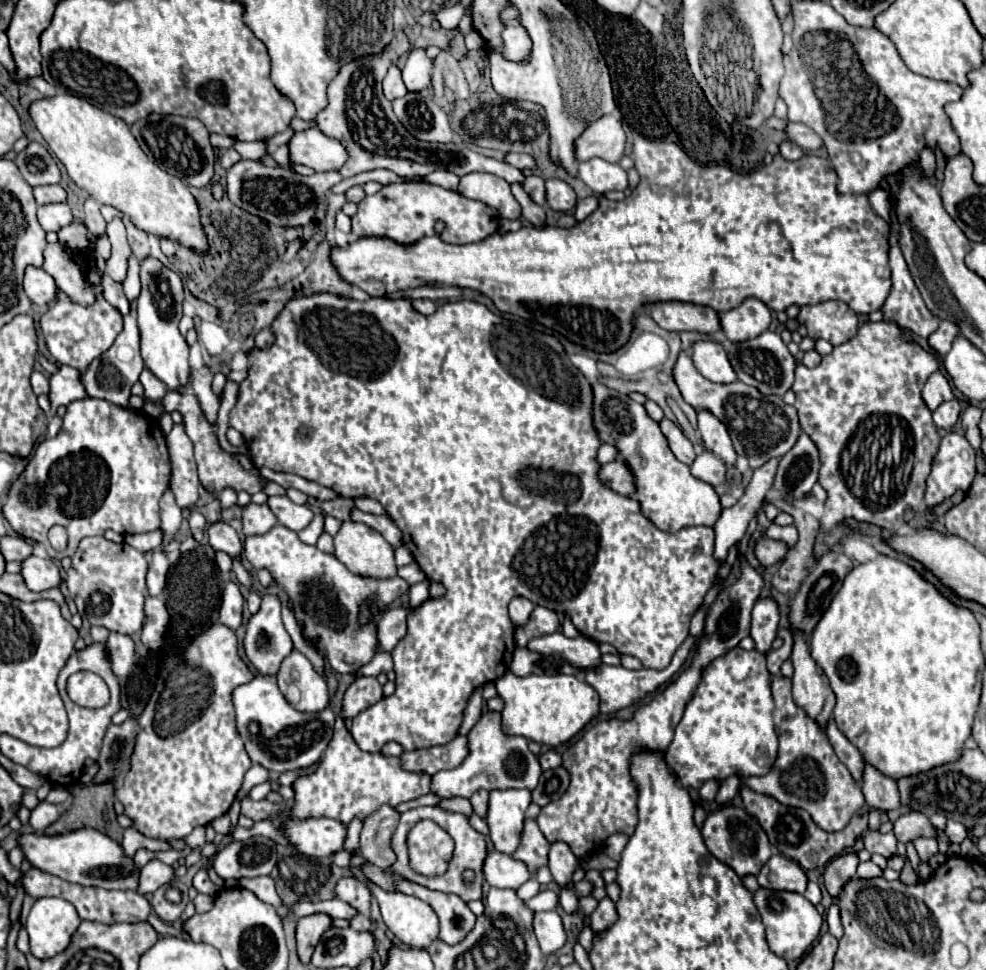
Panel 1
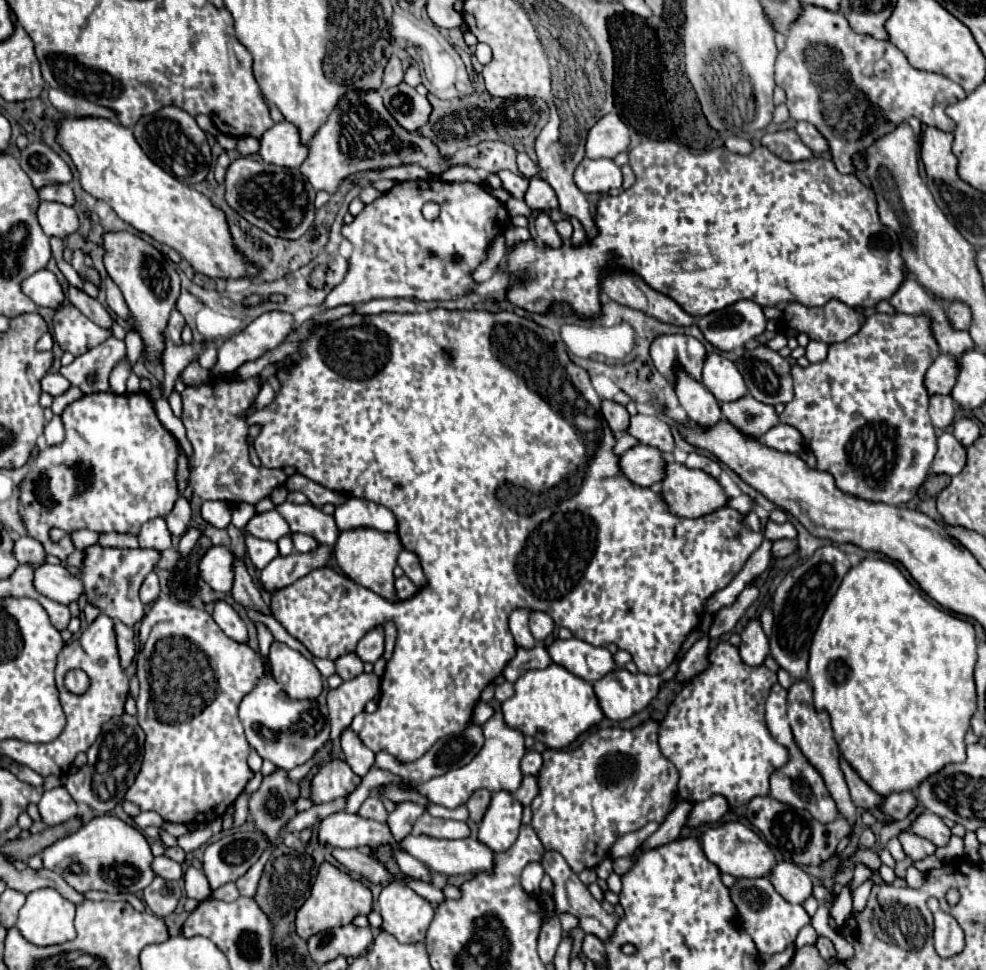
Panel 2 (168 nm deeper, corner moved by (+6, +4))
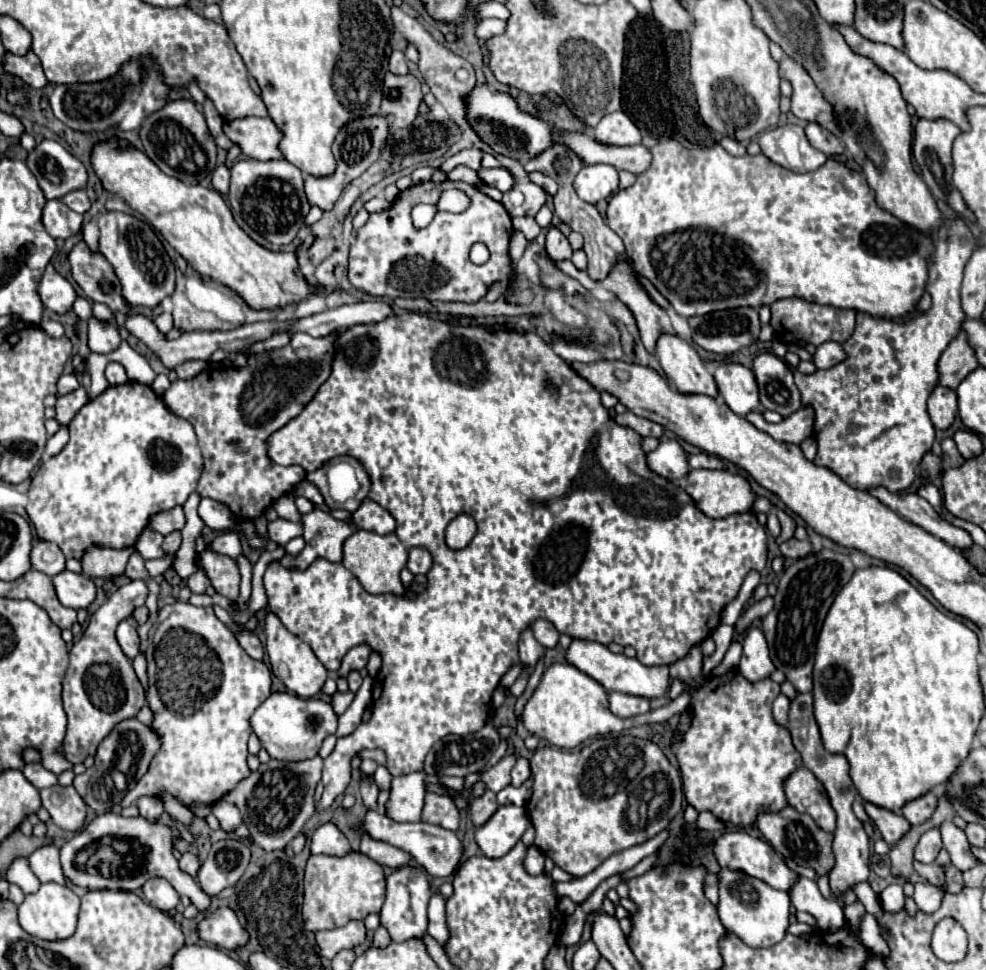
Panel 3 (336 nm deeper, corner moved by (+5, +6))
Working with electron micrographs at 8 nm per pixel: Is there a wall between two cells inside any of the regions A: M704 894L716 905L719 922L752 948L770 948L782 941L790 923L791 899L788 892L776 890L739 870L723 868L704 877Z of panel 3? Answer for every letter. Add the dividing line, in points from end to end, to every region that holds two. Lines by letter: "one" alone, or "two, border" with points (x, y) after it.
A: two, border (717, 873), (718, 900), (716, 905)

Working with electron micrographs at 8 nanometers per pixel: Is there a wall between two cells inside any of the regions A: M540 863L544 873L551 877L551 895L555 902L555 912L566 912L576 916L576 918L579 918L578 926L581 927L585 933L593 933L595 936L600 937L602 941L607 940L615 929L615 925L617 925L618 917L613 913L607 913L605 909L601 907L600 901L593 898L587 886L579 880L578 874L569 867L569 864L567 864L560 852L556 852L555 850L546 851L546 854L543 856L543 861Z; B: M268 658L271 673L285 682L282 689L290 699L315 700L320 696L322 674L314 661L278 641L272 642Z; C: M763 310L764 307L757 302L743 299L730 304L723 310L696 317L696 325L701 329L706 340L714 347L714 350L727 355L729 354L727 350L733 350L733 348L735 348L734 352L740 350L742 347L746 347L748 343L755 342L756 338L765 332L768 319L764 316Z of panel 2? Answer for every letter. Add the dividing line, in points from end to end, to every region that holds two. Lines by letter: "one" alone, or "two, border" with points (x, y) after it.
A: one
B: one
C: one

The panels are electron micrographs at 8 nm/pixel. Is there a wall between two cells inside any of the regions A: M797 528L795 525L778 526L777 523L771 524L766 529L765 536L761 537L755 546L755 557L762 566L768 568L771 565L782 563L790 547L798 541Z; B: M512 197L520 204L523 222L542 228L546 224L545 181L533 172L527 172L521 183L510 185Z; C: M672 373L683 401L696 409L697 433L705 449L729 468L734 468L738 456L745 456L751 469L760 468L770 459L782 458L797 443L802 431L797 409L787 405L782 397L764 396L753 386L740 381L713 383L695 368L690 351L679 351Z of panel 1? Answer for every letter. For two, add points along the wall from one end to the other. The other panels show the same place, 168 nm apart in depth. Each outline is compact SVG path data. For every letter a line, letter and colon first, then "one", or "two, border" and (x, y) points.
A: two, border (764, 536), (782, 540), (789, 547)
B: two, border (521, 183), (522, 189), (534, 201), (544, 206)
C: two, border (696, 409), (704, 407), (724, 425), (728, 431), (733, 449), (738, 455)

